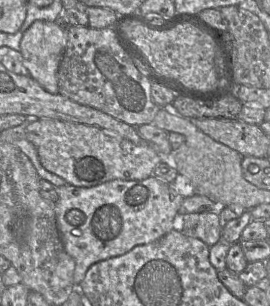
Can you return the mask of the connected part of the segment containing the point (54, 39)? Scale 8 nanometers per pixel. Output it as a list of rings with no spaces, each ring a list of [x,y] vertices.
[[[37,20],[24,32],[20,41],[19,51],[29,76],[52,94],[59,93],[57,72],[67,46],[67,26],[72,25]]]

